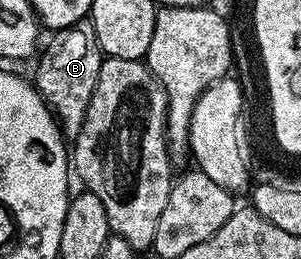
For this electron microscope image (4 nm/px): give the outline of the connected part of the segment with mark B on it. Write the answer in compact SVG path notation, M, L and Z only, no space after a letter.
M88 20L65 30L57 30L49 38L52 39L49 40L48 47L45 50L43 47L38 54L40 63L36 66L34 85L36 91L43 96L44 103L56 115L60 133L65 139L75 140L78 132L82 132L82 120L86 120L86 108L90 108L94 88L98 84L102 51L96 42L92 23Z

